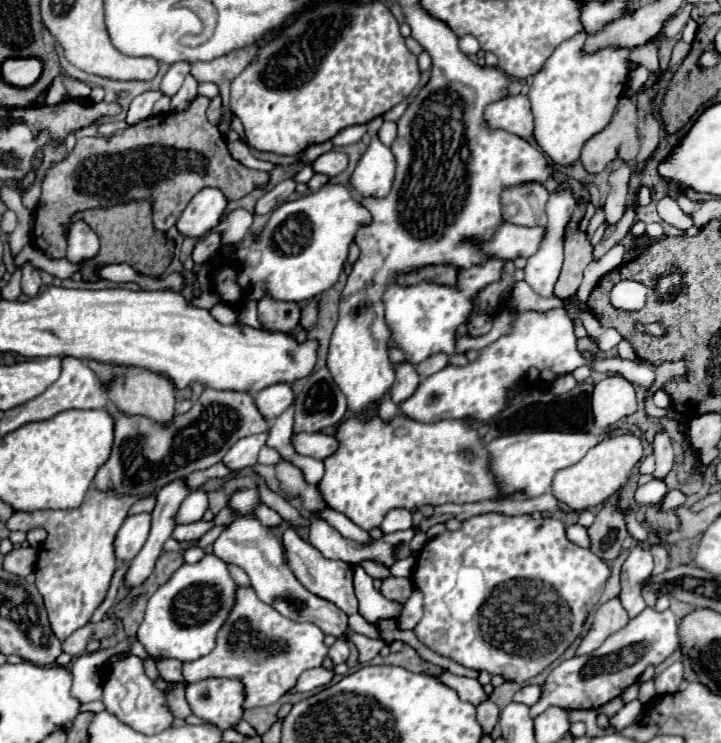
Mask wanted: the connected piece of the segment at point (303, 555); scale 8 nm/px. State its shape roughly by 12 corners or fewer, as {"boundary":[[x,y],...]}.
{"boundary":[[295,529],[285,559],[311,593],[357,613],[353,569],[327,559]]}

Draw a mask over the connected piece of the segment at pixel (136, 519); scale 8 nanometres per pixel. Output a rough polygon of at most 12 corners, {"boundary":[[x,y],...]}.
{"boundary":[[149,513],[129,515],[115,535],[115,557],[129,563],[147,541]]}

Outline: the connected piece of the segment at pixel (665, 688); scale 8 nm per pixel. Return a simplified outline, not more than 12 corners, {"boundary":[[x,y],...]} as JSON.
{"boundary":[[682,662],[664,670],[655,680],[657,695],[678,691]]}

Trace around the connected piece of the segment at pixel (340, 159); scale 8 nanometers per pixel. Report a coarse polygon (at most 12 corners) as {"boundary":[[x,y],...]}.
{"boundary":[[331,149],[313,161],[315,173],[335,177],[345,171],[349,157]]}

